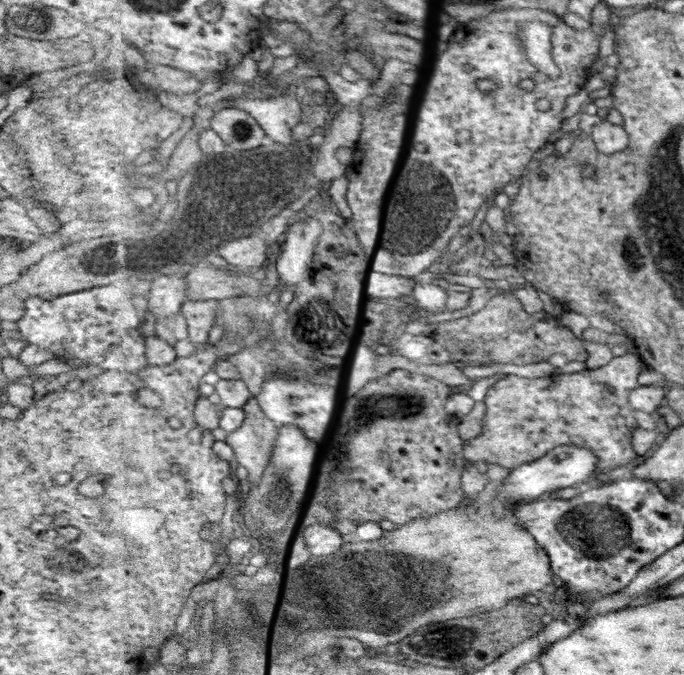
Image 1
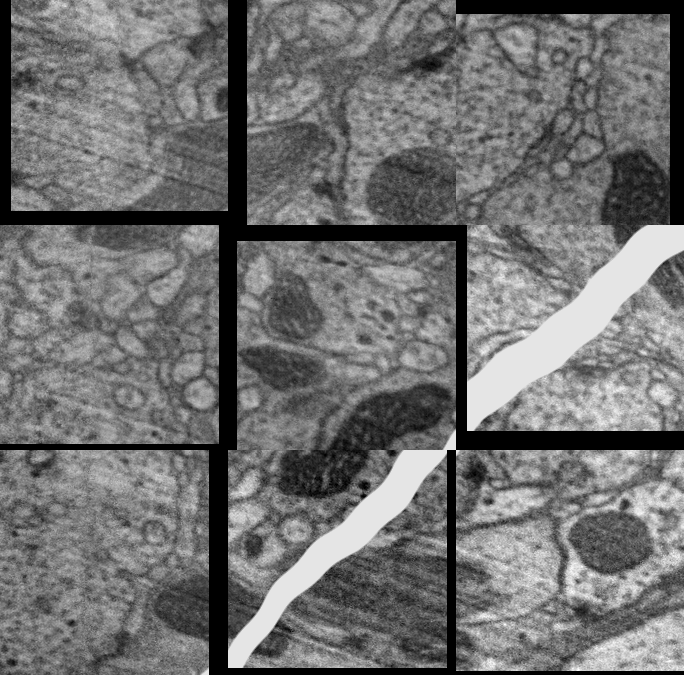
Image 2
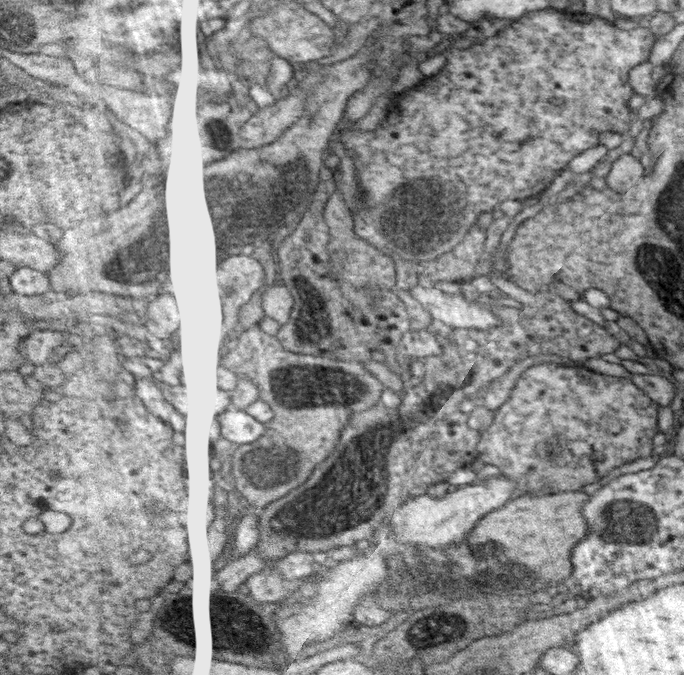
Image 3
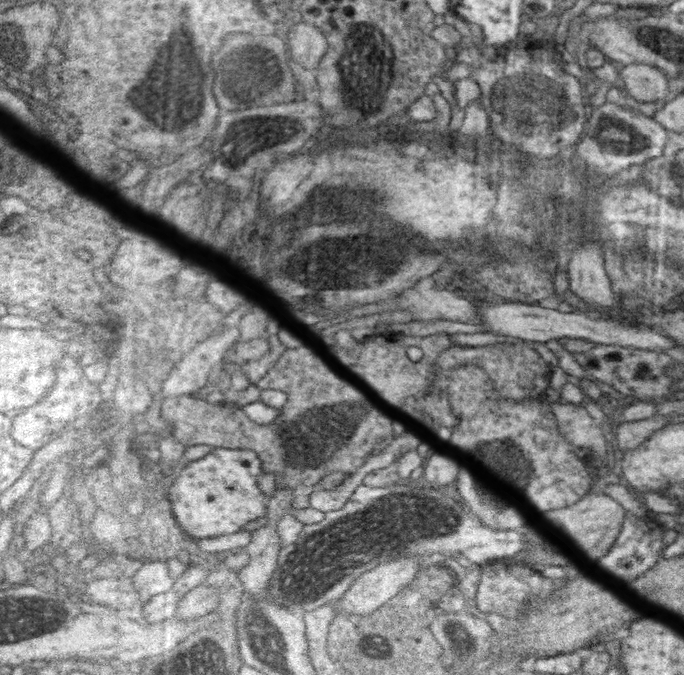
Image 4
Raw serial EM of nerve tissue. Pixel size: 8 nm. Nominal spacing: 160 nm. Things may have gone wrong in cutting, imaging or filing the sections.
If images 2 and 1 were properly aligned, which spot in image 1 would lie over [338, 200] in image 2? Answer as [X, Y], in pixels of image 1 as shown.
[348, 222]

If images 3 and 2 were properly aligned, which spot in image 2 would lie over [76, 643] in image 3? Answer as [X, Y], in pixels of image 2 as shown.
[63, 620]

